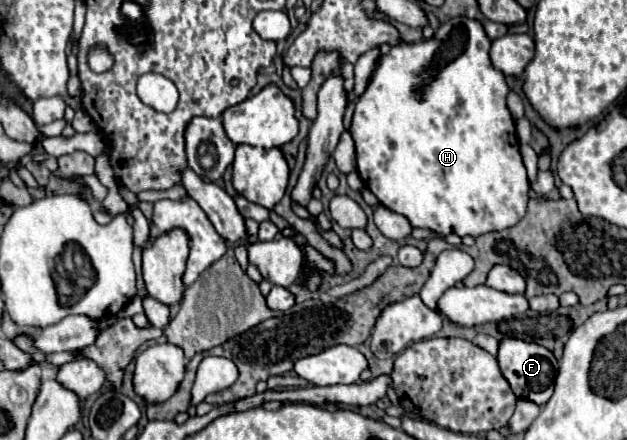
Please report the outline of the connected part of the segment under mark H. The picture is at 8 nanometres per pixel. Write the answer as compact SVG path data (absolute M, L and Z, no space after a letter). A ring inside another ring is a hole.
M456 17L444 25L440 25L434 33L432 39L428 41L416 41L416 43L400 43L392 47L386 55L378 57L374 71L368 79L368 85L364 93L356 101L352 125L350 125L350 135L354 139L354 149L356 149L356 169L364 181L364 185L378 197L378 201L388 207L394 213L404 215L412 227L424 227L430 229L442 237L456 233L460 237L470 235L470 237L480 237L490 231L502 231L512 225L516 225L524 213L526 213L526 203L528 203L528 191L530 191L530 181L526 177L526 169L520 157L520 145L516 137L516 125L512 119L512 113L508 109L506 97L508 97L508 85L506 77L496 71L490 63L488 57L490 51L490 39L484 33L484 27L478 21L472 21L468 17Z

